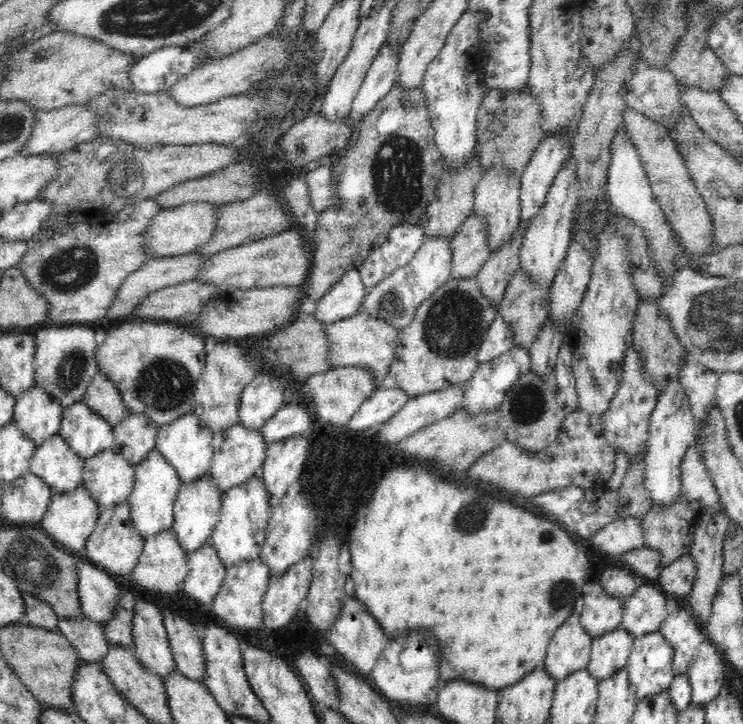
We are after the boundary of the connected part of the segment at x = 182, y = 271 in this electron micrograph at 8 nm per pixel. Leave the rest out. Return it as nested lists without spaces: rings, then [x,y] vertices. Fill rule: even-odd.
[[[195,252],[180,256],[166,256],[162,258],[156,257],[148,259],[142,268],[135,270],[124,279],[117,295],[108,307],[105,316],[110,318],[110,320],[114,320],[114,318],[123,320],[130,318],[146,295],[152,294],[161,288],[180,284],[196,278],[203,260],[204,257]]]

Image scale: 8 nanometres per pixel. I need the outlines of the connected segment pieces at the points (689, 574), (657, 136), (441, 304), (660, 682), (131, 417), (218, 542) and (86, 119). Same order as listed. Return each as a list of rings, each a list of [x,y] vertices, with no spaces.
[[[690,554],[682,555],[678,560],[662,569],[656,584],[662,592],[672,592],[678,599],[684,601],[692,592],[696,580],[696,563]]]
[[[629,107],[624,110],[620,126],[628,131],[629,141],[637,148],[653,195],[665,212],[672,230],[684,245],[684,250],[691,256],[710,255],[710,248],[715,240],[714,221],[706,209],[706,201],[697,191],[695,182],[688,173],[677,143],[670,137],[669,130]]]
[[[450,278],[446,284],[440,286],[430,298],[426,298],[424,303],[418,306],[414,320],[399,331],[395,357],[390,364],[389,372],[396,380],[396,386],[411,398],[468,383],[479,365],[477,354],[496,314],[497,307],[492,306],[482,294],[476,280]]]
[[[658,630],[647,636],[636,638],[631,647],[630,658],[628,659],[627,671],[631,691],[636,698],[642,699],[652,694],[658,694],[662,690],[669,690],[669,685],[675,677],[673,670],[673,649],[666,641],[666,638]]]
[[[129,413],[113,427],[115,449],[133,467],[156,448],[157,424],[144,414]]]
[[[260,473],[252,476],[223,494],[220,520],[216,524],[210,542],[216,549],[226,569],[237,563],[258,558],[265,542],[266,529],[271,517],[271,504],[265,484]]]
[[[67,105],[50,112],[36,111],[36,124],[34,124],[31,138],[28,138],[23,146],[23,154],[58,156],[68,149],[99,137],[100,131],[98,131],[96,120],[98,115],[84,105]]]

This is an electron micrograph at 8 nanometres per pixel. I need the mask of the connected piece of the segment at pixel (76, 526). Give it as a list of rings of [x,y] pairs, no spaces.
[[[82,484],[76,490],[70,490],[70,492],[53,492],[52,490],[50,504],[39,527],[62,549],[69,553],[82,555],[88,537],[96,528],[99,509],[97,502],[89,495]]]

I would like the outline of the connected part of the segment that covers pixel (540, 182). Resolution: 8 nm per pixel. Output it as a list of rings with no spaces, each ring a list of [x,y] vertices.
[[[546,135],[521,176],[521,224],[528,229],[532,218],[546,204],[546,196],[556,174],[568,158],[567,142],[562,135]]]

